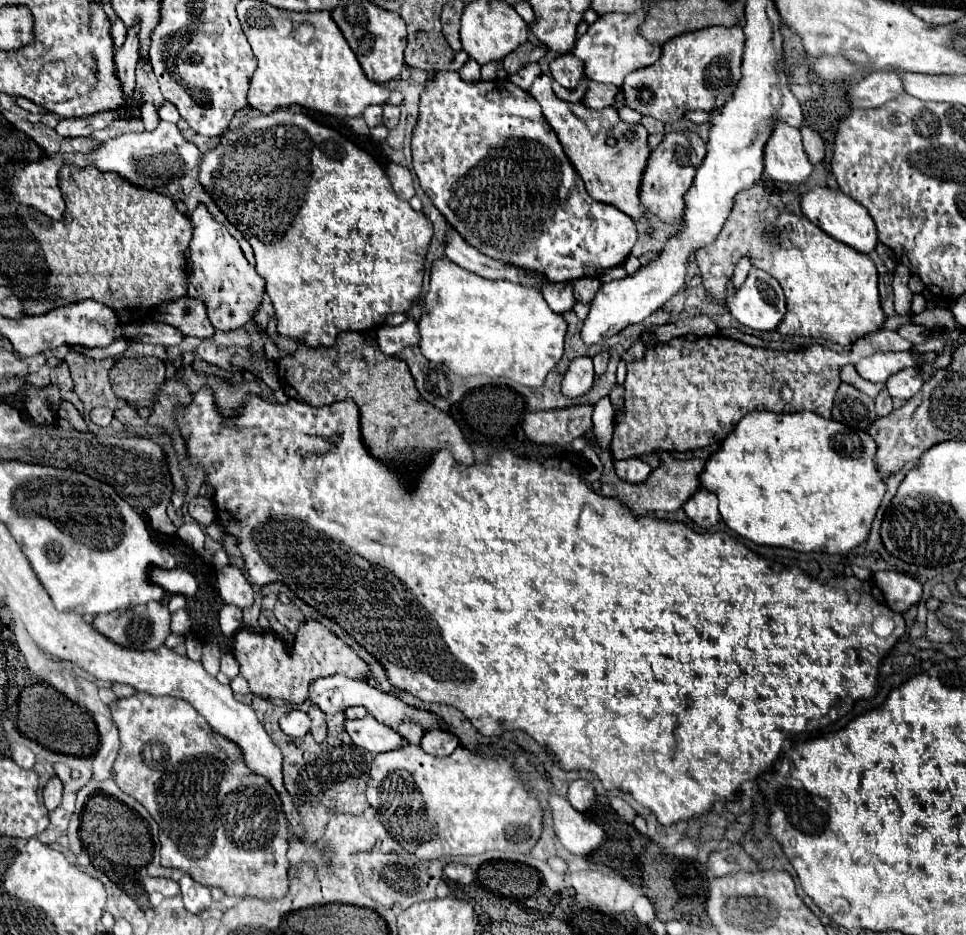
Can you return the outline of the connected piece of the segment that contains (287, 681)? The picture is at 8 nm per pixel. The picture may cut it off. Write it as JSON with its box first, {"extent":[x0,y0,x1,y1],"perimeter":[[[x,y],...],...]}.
{"extent":[235,618,369,704],"perimeter":[[[315,618],[299,624],[299,630],[293,640],[293,654],[289,644],[269,632],[255,632],[251,628],[241,628],[235,634],[235,658],[241,664],[241,676],[249,682],[251,692],[257,696],[283,698],[291,704],[303,704],[309,698],[309,686],[317,678],[345,674],[353,680],[367,682],[369,664],[357,656],[357,652],[337,638],[329,628],[325,628]]]}

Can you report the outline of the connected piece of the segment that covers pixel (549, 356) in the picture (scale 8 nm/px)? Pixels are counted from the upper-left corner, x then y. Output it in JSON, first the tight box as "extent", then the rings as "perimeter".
{"extent":[417,258,567,388],"perimeter":[[[439,258],[429,270],[429,290],[425,292],[425,308],[417,328],[421,336],[419,348],[427,360],[445,364],[461,376],[503,376],[535,388],[545,382],[545,376],[563,356],[567,322],[561,314],[555,314],[547,306],[545,298],[531,286],[513,284],[507,280],[487,280],[457,266],[449,258]]]}

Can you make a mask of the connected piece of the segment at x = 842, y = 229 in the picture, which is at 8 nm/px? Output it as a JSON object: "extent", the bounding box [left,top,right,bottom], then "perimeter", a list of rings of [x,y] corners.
{"extent":[801,186,877,254],"perimeter":[[[815,186],[809,192],[803,194],[801,198],[801,208],[803,214],[817,224],[823,232],[827,232],[831,238],[845,242],[847,246],[855,248],[857,252],[869,254],[871,250],[875,250],[877,246],[877,228],[873,218],[869,218],[869,212],[865,210],[865,206],[861,206],[857,200],[853,200],[851,196],[843,194],[841,190],[833,190],[827,186]]]}

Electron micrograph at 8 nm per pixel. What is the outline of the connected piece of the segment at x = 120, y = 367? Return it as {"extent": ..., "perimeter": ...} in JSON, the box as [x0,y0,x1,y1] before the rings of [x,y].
{"extent":[109,356,165,410],"perimeter":[[[143,356],[143,358],[123,358],[115,362],[109,370],[109,382],[119,398],[125,398],[135,410],[143,406],[153,406],[153,396],[155,392],[161,390],[165,382],[165,362],[153,356]]]}

